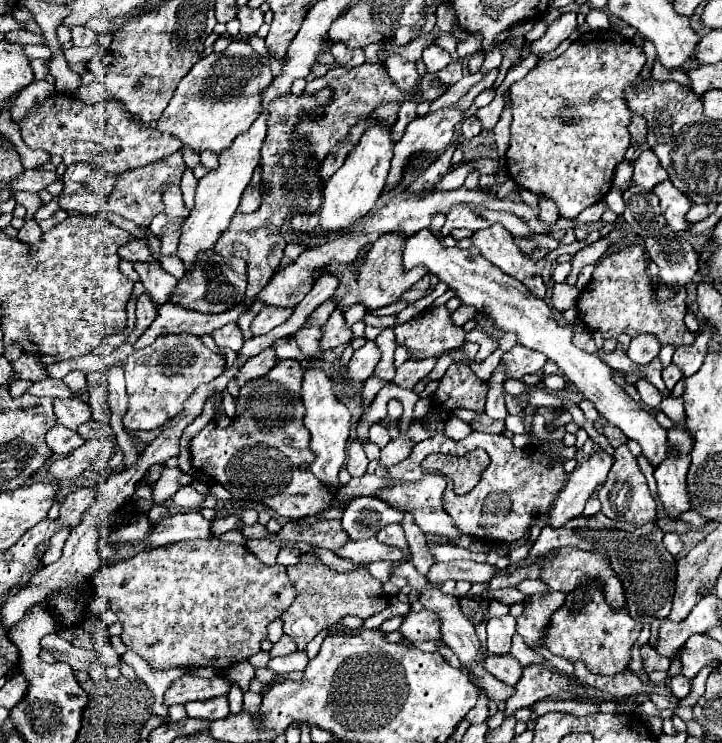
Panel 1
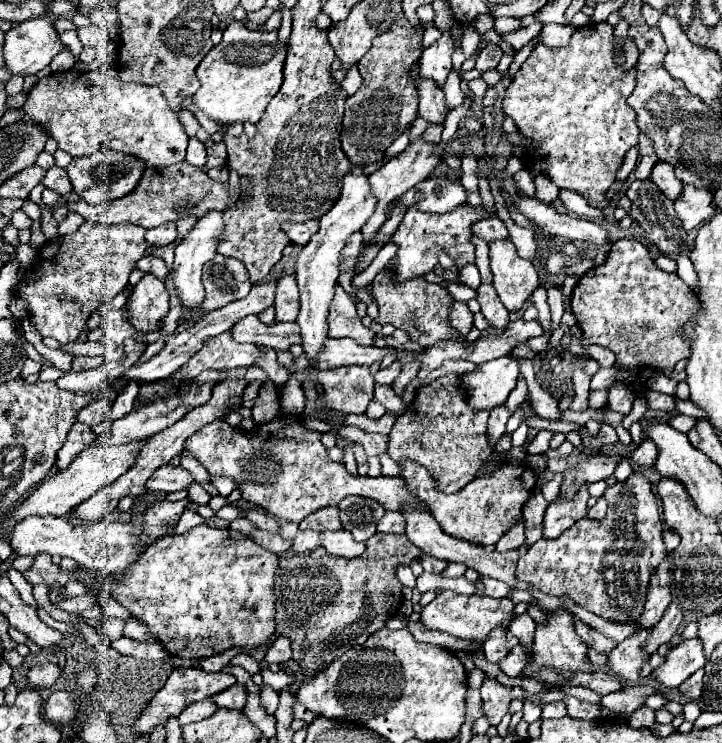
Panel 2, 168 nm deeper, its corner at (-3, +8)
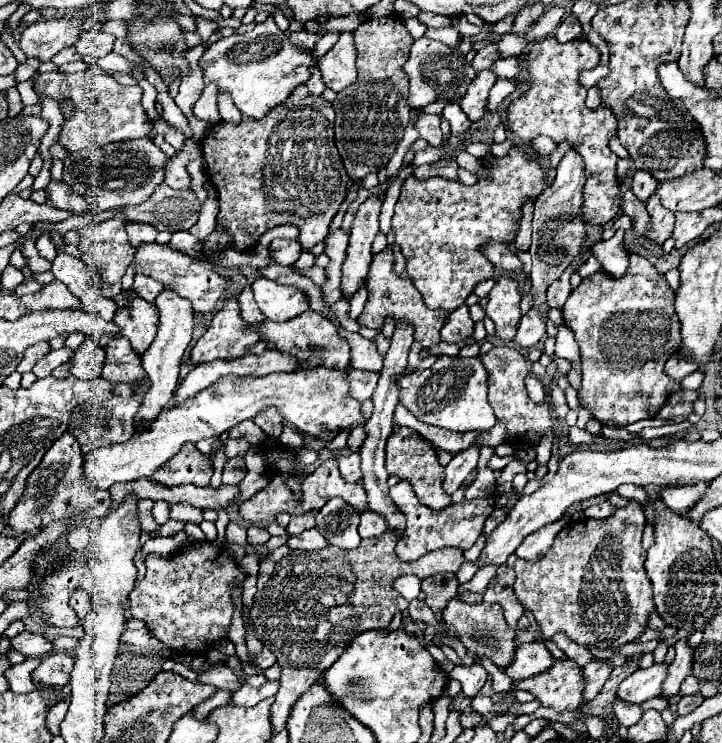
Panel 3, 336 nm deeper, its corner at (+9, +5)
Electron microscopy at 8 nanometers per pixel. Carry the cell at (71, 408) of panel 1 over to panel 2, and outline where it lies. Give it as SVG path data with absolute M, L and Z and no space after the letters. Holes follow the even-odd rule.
M92 400L88 406L84 406L80 412L78 412L78 422L84 422L88 426L94 426L94 424L100 424L106 416L106 412L112 408L112 402L108 400Z

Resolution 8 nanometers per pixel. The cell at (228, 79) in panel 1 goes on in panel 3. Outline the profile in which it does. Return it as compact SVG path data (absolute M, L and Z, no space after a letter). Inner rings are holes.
M272 17L256 25L250 33L230 35L214 45L210 45L200 65L204 67L204 81L216 81L220 91L230 91L236 107L242 115L260 119L270 109L284 103L292 91L310 79L310 69L316 67L312 51L294 47L288 41L288 35L280 31Z

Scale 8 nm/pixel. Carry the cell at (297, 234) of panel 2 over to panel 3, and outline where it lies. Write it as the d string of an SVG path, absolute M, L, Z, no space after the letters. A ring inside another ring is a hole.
M274 239L270 245L268 245L268 251L270 251L270 257L280 263L280 265L294 265L296 259L300 257L302 253L302 247L298 241L288 241L288 239Z

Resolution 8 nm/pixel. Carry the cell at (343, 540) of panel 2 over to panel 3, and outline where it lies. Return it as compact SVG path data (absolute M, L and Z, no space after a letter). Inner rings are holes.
M308 529L296 537L292 537L288 541L288 547L292 549L300 549L300 551L316 551L316 549L324 549L328 547L328 541L320 535L320 531L316 529Z

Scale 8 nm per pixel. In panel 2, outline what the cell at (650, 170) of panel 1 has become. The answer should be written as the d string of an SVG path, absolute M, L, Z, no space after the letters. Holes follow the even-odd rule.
M658 160L652 168L652 174L650 174L650 180L670 198L674 200L678 194L680 194L680 188L682 188L682 182L674 176L674 168L670 164L666 164L664 160Z

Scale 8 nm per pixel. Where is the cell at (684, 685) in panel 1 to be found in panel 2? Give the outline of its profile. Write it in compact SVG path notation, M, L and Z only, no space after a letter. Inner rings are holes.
M704 668L696 670L692 676L688 676L688 680L684 680L678 690L688 698L688 700L698 700L702 694L702 676L704 676Z

